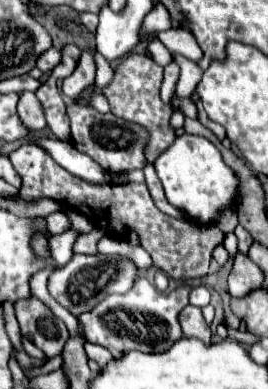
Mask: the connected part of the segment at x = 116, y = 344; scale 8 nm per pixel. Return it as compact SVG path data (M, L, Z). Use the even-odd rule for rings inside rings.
M139 278L127 294L109 294L93 310L79 314L77 320L83 326L83 334L91 344L105 346L113 358L127 354L129 350L141 352L165 352L183 338L179 326L179 312L189 304L189 286L183 284L169 294L159 292L149 280Z

